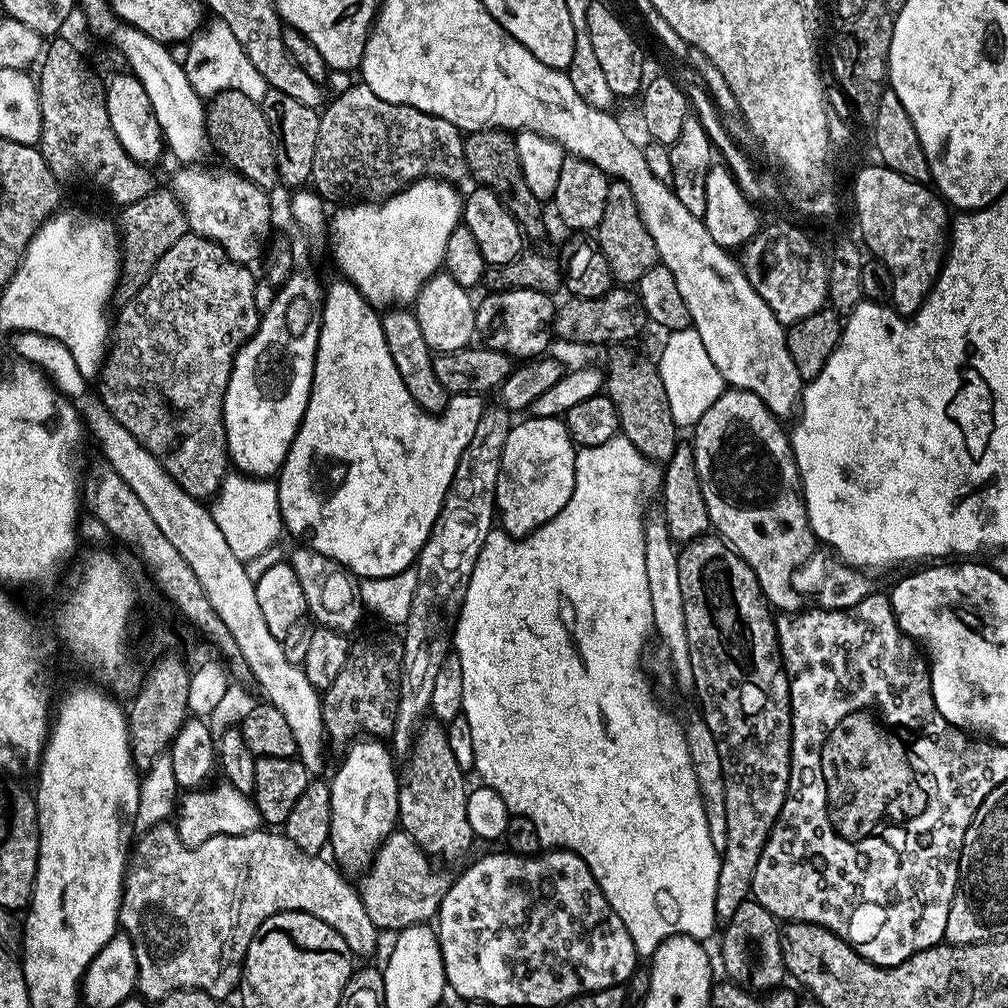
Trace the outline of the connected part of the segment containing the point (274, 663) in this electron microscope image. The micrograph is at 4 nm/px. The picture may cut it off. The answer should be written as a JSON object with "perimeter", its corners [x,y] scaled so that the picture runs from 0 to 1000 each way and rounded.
{"perimeter":[[[94,399],[88,403],[87,425],[103,447],[100,448],[102,455],[123,475],[125,482],[129,482],[129,486],[141,494],[141,502],[149,506],[149,514],[153,514],[157,526],[169,534],[169,542],[173,542],[173,546],[185,554],[185,562],[192,565],[192,573],[196,573],[199,578],[208,601],[212,601],[216,613],[224,617],[224,625],[228,625],[232,637],[236,637],[240,653],[244,653],[244,661],[248,661],[250,675],[258,678],[262,686],[261,693],[280,704],[292,728],[296,753],[305,760],[307,767],[316,767],[313,765],[317,762],[317,730],[319,734],[322,729],[321,713],[317,707],[318,688],[308,677],[308,673],[304,673],[299,660],[290,660],[284,654],[279,636],[268,629],[268,621],[264,621],[264,613],[260,613],[260,601],[256,601],[254,576],[251,568],[246,568],[247,561],[228,546],[209,507],[197,495],[186,489],[159,461],[157,454],[139,441],[133,431],[129,431],[125,424],[115,418],[101,400]]]}

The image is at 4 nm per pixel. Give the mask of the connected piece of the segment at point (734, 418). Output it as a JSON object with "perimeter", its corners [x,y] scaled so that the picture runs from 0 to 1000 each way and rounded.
{"perimeter":[[[723,384],[696,411],[688,424],[690,434],[686,434],[685,439],[690,452],[692,474],[696,478],[705,523],[746,563],[763,600],[775,608],[789,609],[795,606],[796,599],[793,585],[786,580],[786,570],[805,554],[808,533],[802,520],[794,467],[790,464],[784,433],[774,421],[777,420],[762,406],[760,399],[752,395],[752,391]]]}

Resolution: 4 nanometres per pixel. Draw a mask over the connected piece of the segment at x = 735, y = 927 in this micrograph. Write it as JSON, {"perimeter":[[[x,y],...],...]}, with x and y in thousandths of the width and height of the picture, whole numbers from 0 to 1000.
{"perimeter":[[[743,891],[732,899],[731,906],[719,916],[717,921],[719,923],[714,948],[718,951],[718,960],[722,963],[723,973],[745,982],[745,980],[766,979],[769,981],[774,976],[773,972],[779,971],[780,961],[776,950],[774,919],[770,911],[755,897]]]}

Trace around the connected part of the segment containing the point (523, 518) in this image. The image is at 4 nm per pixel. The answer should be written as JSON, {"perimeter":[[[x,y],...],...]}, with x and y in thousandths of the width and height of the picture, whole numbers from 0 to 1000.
{"perimeter":[[[525,412],[517,421],[509,420],[502,431],[502,442],[498,446],[498,458],[492,483],[492,507],[494,520],[505,532],[519,534],[533,528],[542,518],[546,518],[565,498],[571,477],[572,441],[563,430],[563,420],[553,414],[530,414]]]}

